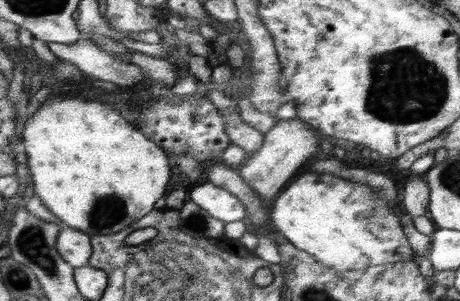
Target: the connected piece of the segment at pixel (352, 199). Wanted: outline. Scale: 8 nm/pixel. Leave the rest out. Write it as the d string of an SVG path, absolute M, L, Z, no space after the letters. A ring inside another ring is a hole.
M308 172L291 181L275 199L270 221L295 247L337 271L405 262L415 256L398 215L379 192L330 173Z

